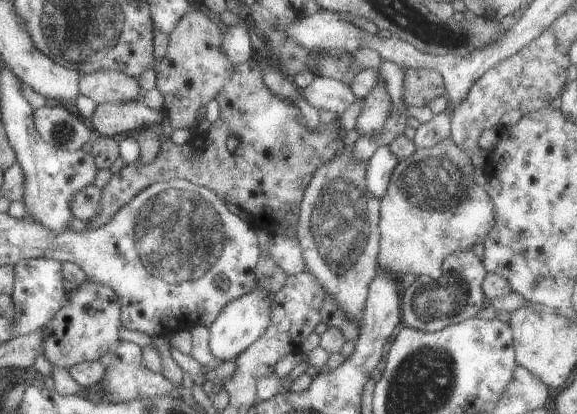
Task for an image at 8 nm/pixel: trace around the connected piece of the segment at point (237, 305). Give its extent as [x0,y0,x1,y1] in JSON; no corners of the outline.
[208,287,270,361]

